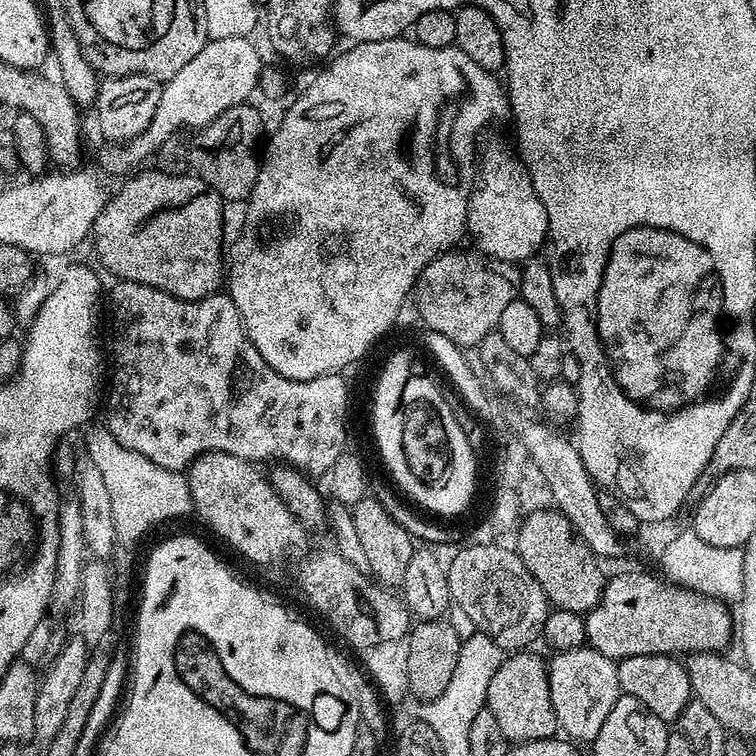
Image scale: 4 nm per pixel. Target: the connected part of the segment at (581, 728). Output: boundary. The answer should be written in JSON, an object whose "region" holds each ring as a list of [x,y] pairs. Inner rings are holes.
{"region":[[[591,646],[567,648],[565,652],[556,652],[553,657],[548,660],[550,702],[554,706],[559,731],[577,745],[591,745],[592,741],[598,738],[598,730],[602,730],[602,725],[606,723],[610,710],[614,710],[614,702],[618,702],[622,694],[616,669],[617,661]],[[564,696],[586,696],[586,700],[568,702],[572,706],[568,706],[568,716],[564,716],[566,714]],[[570,712],[574,712],[574,716],[570,716]]]}

